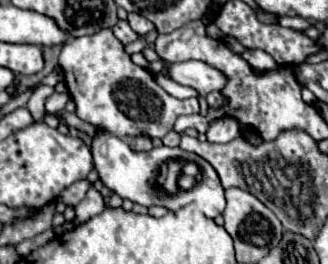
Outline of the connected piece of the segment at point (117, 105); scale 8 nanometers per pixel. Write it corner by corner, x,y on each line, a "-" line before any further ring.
99,31
99,35
89,35
83,39
71,39
63,45
61,55
59,55
59,65
63,69
63,79
65,85
77,105
75,115
85,121
91,123
95,127
103,127
111,133
115,133
117,137
125,139
125,137
135,137
135,135
149,135
149,137
159,137
163,139
175,125
177,117
181,115
189,115
189,113
199,113
199,101
197,99
175,99
171,95
167,95
153,79
153,75
131,63
129,55
123,51
123,45
119,43
119,39
113,35
113,31

